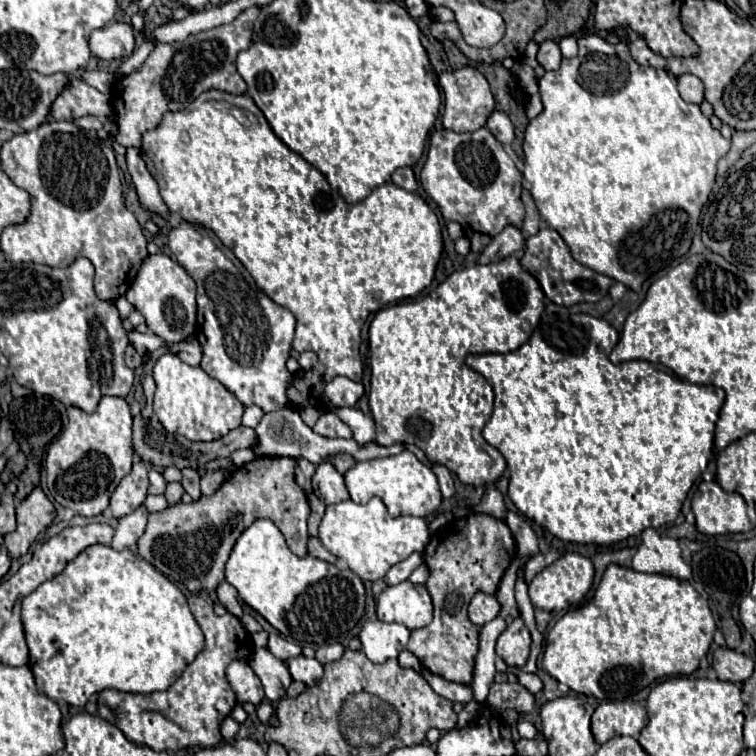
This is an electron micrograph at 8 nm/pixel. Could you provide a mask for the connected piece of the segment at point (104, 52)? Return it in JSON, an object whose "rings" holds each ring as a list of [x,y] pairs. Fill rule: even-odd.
{"rings":[[[116,21],[90,35],[90,51],[106,61],[126,59],[134,51],[134,29],[130,23]]]}

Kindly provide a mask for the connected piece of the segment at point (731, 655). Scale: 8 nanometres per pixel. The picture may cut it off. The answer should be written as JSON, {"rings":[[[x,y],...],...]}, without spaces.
{"rings":[[[716,649],[714,651],[714,661],[712,661],[718,679],[720,681],[732,681],[732,683],[742,683],[746,681],[752,671],[754,671],[754,661],[734,649]]]}

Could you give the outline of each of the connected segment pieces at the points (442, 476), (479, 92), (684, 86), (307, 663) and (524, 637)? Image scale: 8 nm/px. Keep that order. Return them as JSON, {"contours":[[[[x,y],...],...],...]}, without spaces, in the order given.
{"contours":[[[[436,465],[434,467],[434,473],[440,481],[440,489],[442,489],[442,495],[444,499],[452,499],[456,495],[456,487],[454,487],[454,479],[452,479],[452,473],[444,467],[444,465]]],[[[464,67],[464,69],[458,69],[456,73],[444,71],[438,77],[438,85],[442,87],[444,103],[446,103],[446,111],[442,115],[442,123],[446,129],[458,131],[458,133],[470,133],[486,125],[488,115],[494,111],[494,97],[486,77],[478,69]]],[[[682,75],[678,77],[678,89],[682,99],[686,99],[686,103],[696,103],[700,105],[704,101],[704,87],[702,81],[694,75]]],[[[298,655],[298,657],[290,659],[290,675],[294,681],[302,681],[310,687],[322,679],[324,671],[316,659],[308,659],[304,655]]],[[[516,617],[498,637],[496,653],[508,667],[524,667],[530,653],[530,633],[520,617]]]]}

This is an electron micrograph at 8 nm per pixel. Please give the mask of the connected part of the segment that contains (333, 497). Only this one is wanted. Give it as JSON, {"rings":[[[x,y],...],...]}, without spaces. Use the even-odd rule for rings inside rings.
{"rings":[[[324,461],[318,465],[316,469],[316,475],[312,479],[312,485],[314,489],[318,491],[320,499],[326,503],[326,505],[332,505],[332,503],[340,503],[340,501],[346,501],[350,495],[348,495],[348,489],[344,485],[344,477],[334,469],[332,463]]]}

